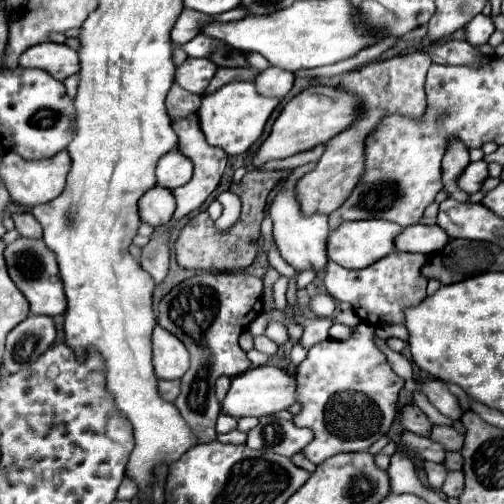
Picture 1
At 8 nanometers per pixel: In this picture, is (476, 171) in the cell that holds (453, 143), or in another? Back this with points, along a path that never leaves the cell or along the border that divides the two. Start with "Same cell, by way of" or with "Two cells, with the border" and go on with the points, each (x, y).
Two cells, with the border (469, 195), (457, 187), (457, 177), (460, 176), (461, 171), (464, 171), (464, 168), (471, 162)

